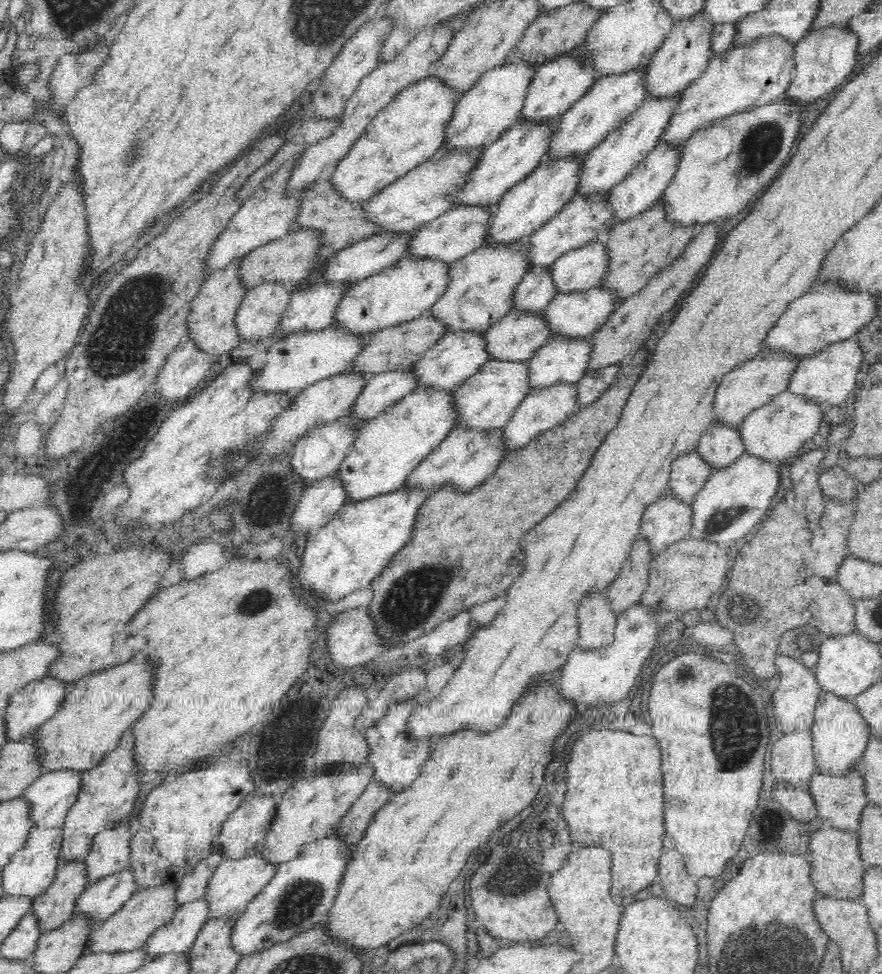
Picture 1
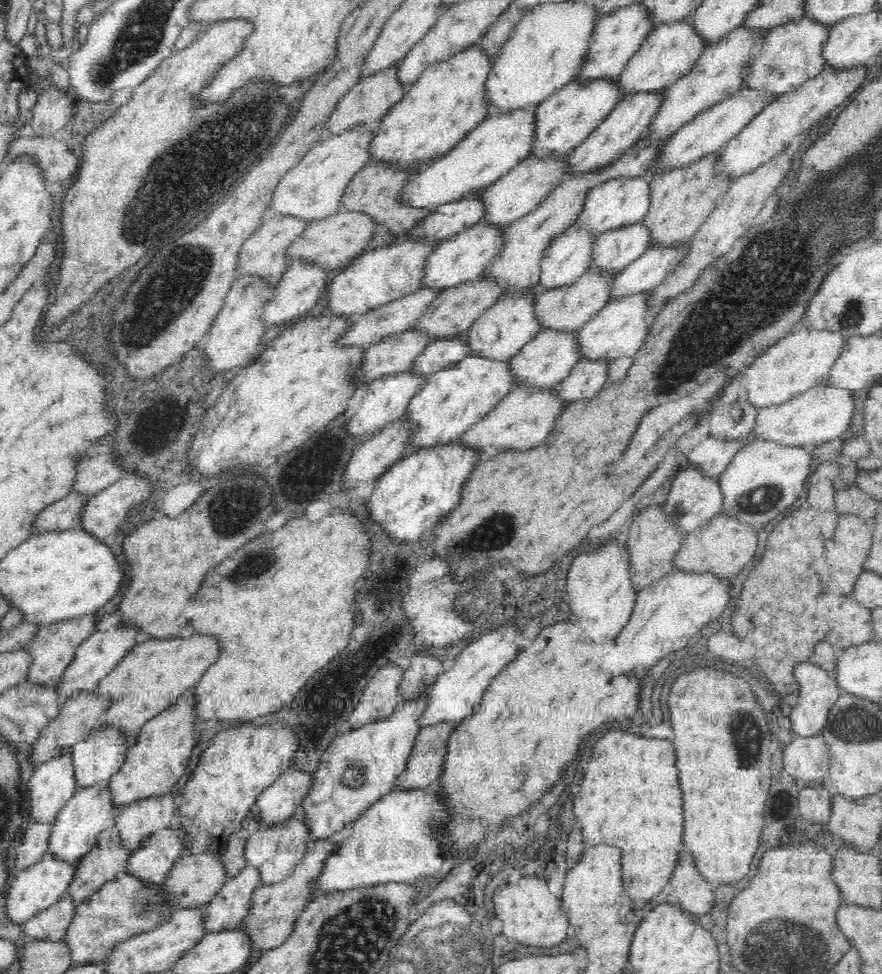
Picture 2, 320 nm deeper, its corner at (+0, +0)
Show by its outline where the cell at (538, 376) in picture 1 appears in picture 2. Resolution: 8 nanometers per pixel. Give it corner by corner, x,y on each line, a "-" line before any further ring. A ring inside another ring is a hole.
647,293
634,294
607,303
588,322
585,322
574,332
577,349
575,353
580,360
601,362
614,361
622,357
634,356
645,340
645,334
650,326
653,314
646,309

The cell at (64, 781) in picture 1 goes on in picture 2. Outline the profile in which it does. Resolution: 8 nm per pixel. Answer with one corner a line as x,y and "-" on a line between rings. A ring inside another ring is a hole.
108,726
107,728
94,728
84,742
77,742
70,747
76,790
88,789
107,783
123,763
128,748
128,746
124,746
124,741
125,738
119,730

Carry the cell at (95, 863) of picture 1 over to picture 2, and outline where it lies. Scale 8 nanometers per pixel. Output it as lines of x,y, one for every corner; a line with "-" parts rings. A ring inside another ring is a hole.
170,793
150,797
124,806
113,818
119,843
128,852
135,853
151,834
171,826
177,809
176,799

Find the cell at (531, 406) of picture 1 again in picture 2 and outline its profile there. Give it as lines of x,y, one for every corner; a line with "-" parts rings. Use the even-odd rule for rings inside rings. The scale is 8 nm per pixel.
579,360
568,376
553,388
553,394
567,407
578,400
594,398
607,380
607,361
592,362

